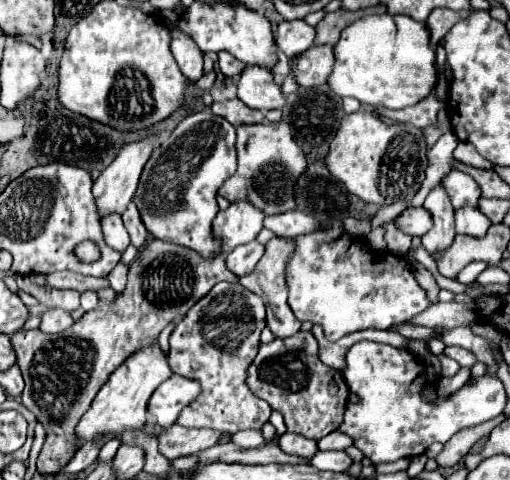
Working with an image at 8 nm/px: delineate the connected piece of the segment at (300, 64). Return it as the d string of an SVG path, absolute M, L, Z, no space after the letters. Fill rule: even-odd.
M311 47L297 59L293 59L293 75L301 87L317 87L327 83L333 71L333 47Z

